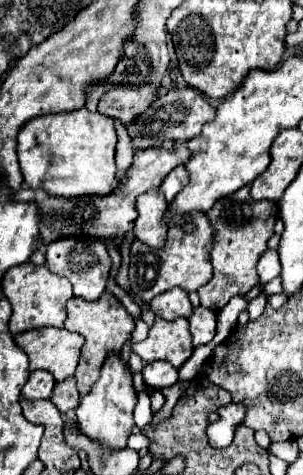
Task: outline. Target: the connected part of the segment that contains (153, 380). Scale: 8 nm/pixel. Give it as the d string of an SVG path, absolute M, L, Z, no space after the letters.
M149 362L143 368L143 380L153 388L173 386L177 382L177 368L173 368L169 362Z

